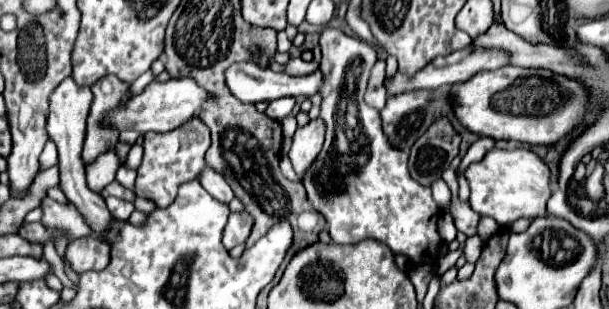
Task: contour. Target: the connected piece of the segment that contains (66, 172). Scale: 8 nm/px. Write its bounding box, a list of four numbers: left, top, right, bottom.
[47,77,113,231]

